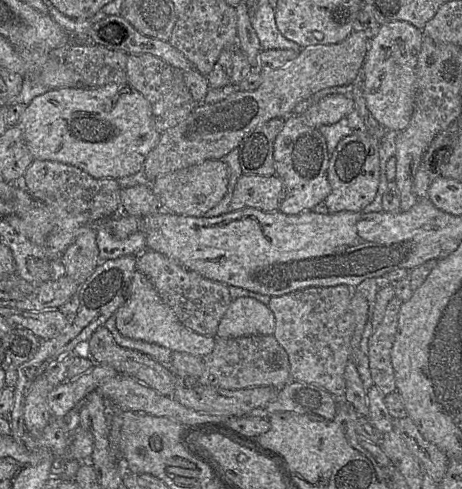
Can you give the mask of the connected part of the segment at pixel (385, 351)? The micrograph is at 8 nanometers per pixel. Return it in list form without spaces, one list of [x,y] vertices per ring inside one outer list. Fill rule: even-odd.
[[[394,296],[388,303],[380,324],[368,341],[369,369],[374,384],[387,395],[396,391],[391,349],[398,326],[402,301]]]

